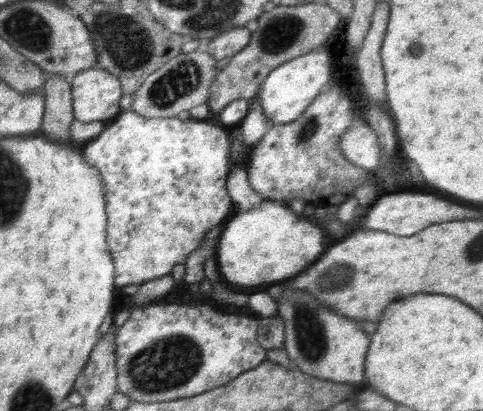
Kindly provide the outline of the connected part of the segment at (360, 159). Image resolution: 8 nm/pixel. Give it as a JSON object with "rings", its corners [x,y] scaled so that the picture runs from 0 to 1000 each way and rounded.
{"rings":[[[731,294],[727,309],[704,333],[710,377],[745,409],[774,418],[789,401],[791,365],[781,326],[756,297]]]}

